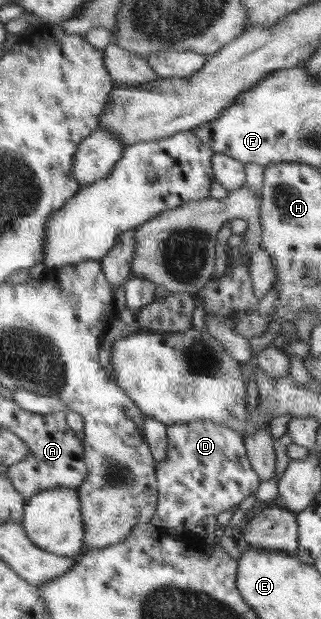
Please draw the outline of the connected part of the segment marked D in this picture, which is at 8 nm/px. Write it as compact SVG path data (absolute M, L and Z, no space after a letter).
M208 420L167 426L167 456L165 461L154 465L158 490L157 510L154 516L162 530L183 527L184 530L191 531L201 519L231 510L258 489L261 481L250 465L243 438L227 425Z

